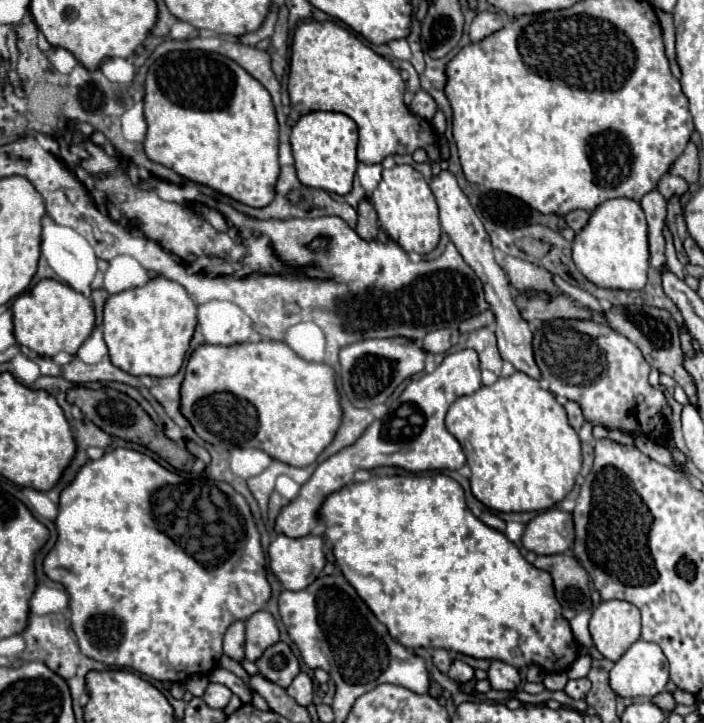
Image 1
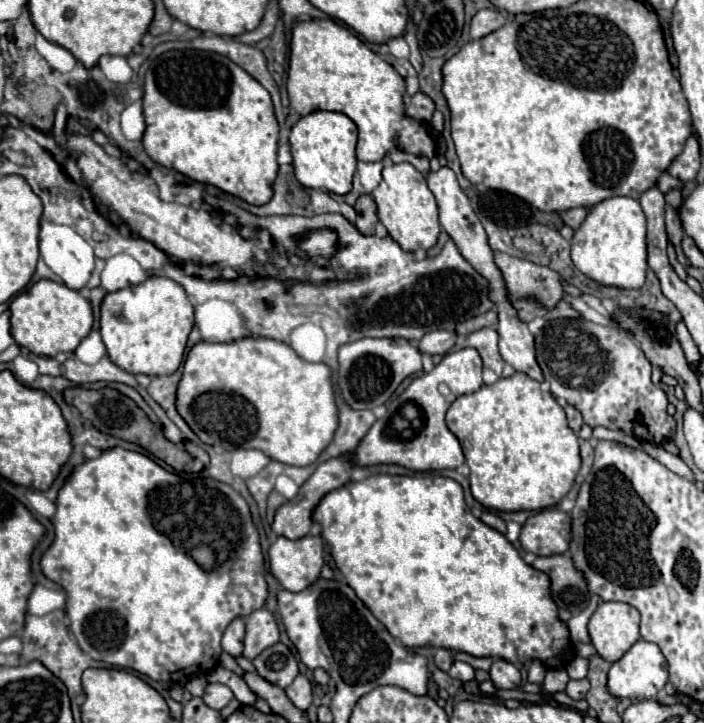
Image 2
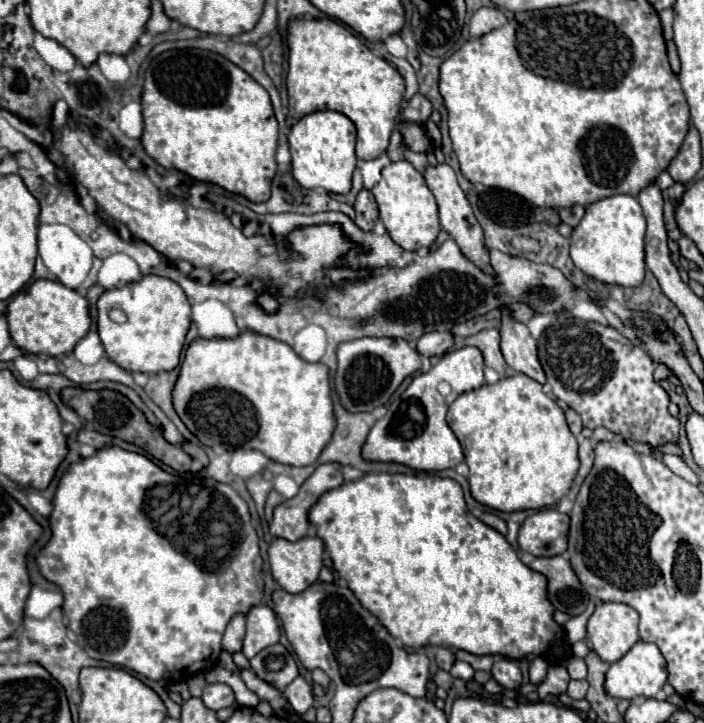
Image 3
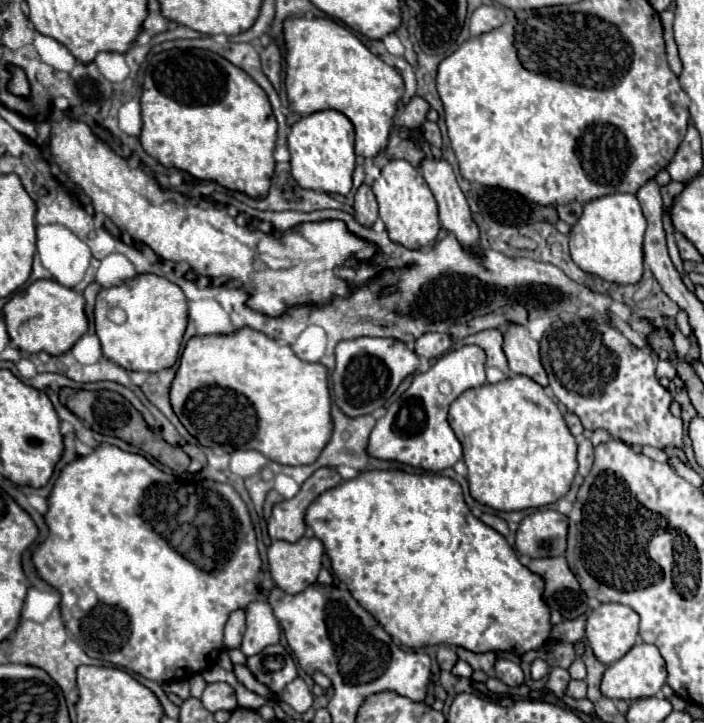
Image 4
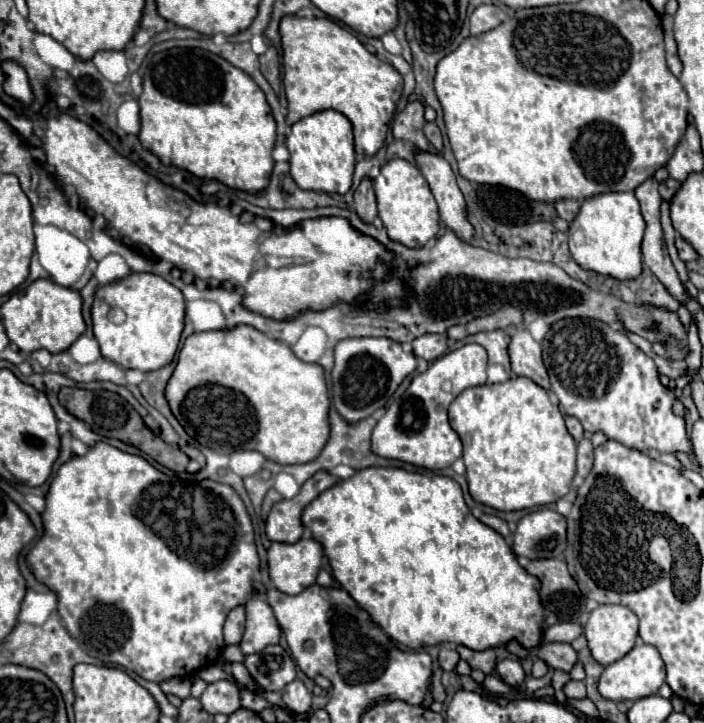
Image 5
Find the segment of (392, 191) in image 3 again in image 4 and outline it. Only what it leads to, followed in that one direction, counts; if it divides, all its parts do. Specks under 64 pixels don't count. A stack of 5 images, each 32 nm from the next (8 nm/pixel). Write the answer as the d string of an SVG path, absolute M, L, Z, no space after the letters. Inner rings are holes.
M390 160L382 168L382 176L374 182L372 192L378 200L379 218L382 218L386 232L396 244L402 244L408 250L420 250L436 240L440 232L438 206L426 180L410 162Z

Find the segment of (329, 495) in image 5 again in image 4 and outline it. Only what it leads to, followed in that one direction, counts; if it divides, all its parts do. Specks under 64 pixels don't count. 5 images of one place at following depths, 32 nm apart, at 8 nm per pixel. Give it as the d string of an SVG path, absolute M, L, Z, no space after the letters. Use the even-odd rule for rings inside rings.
M372 470L362 472L354 480L346 480L338 484L336 488L326 490L320 494L314 504L310 504L306 512L306 524L314 530L316 538L324 542L326 554L332 560L334 574L346 582L352 596L360 602L362 608L366 608L382 626L384 630L400 640L408 648L422 648L422 646L436 646L436 644L454 644L460 648L466 648L470 652L510 652L514 656L522 656L530 650L540 650L548 644L552 624L550 624L550 608L544 602L544 580L542 576L530 572L526 566L520 564L516 550L504 540L502 534L480 522L476 516L470 514L468 518L468 506L462 498L462 488L458 482L446 476L436 474L408 474L408 472L394 472L394 470Z

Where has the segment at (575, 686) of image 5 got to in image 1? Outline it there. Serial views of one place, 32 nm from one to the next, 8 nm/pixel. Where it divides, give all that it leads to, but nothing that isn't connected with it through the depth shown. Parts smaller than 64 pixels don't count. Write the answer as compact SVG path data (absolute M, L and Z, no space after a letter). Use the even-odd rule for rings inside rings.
M588 678L568 680L568 684L566 684L564 692L566 692L570 698L574 698L574 700L582 700L582 698L588 694L590 686L592 686L592 684L590 684L590 680L588 680Z

